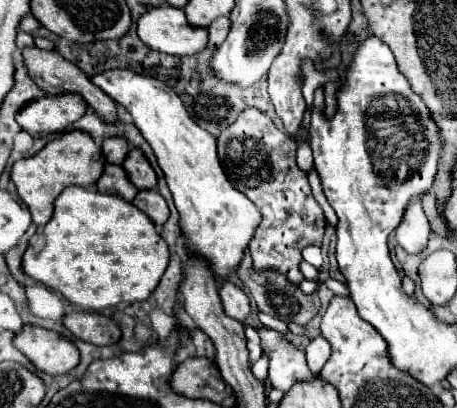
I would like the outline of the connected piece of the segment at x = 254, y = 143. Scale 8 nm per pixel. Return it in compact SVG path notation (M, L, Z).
M246 108L240 112L234 124L222 130L218 136L218 158L220 164L234 188L244 192L262 212L262 222L254 234L254 240L250 242L250 254L252 254L252 266L254 270L276 270L284 274L292 284L300 284L304 280L300 272L300 262L302 262L302 250L310 244L320 246L322 236L324 236L324 214L318 202L312 198L310 184L306 178L306 172L298 168L296 164L296 140L282 130L274 126L274 122L262 114L256 108Z

